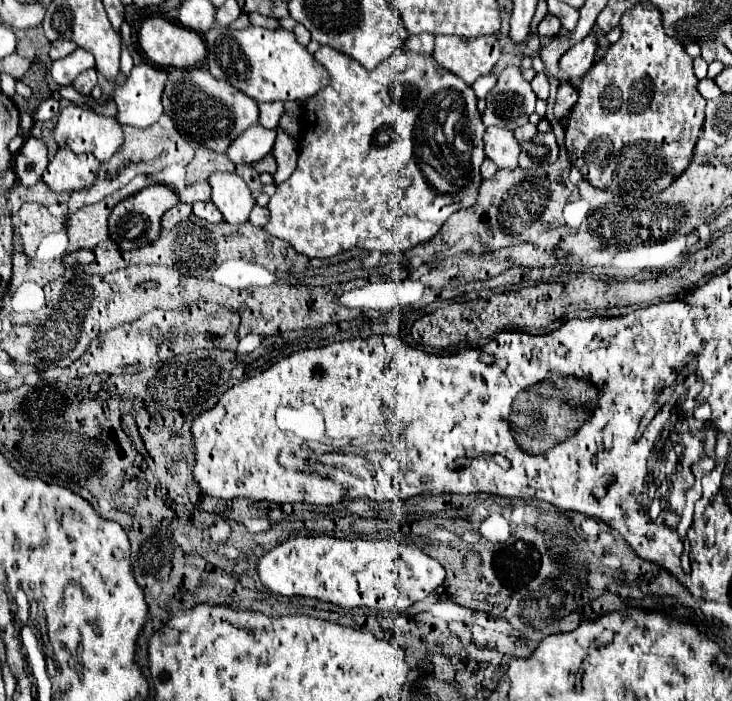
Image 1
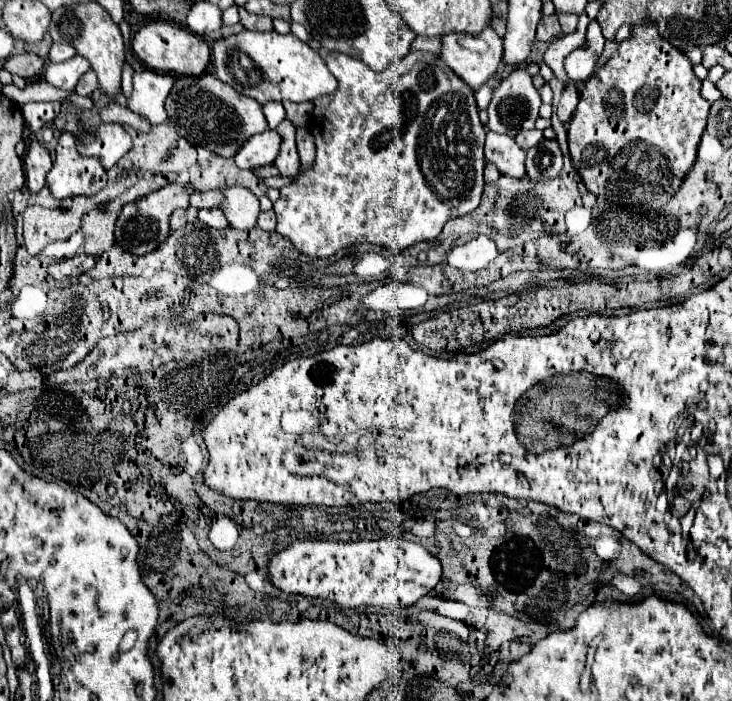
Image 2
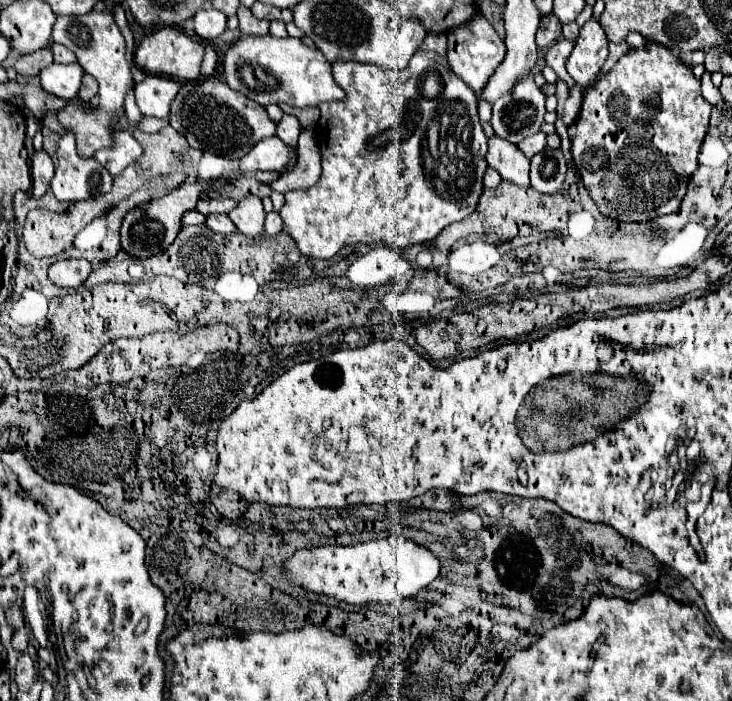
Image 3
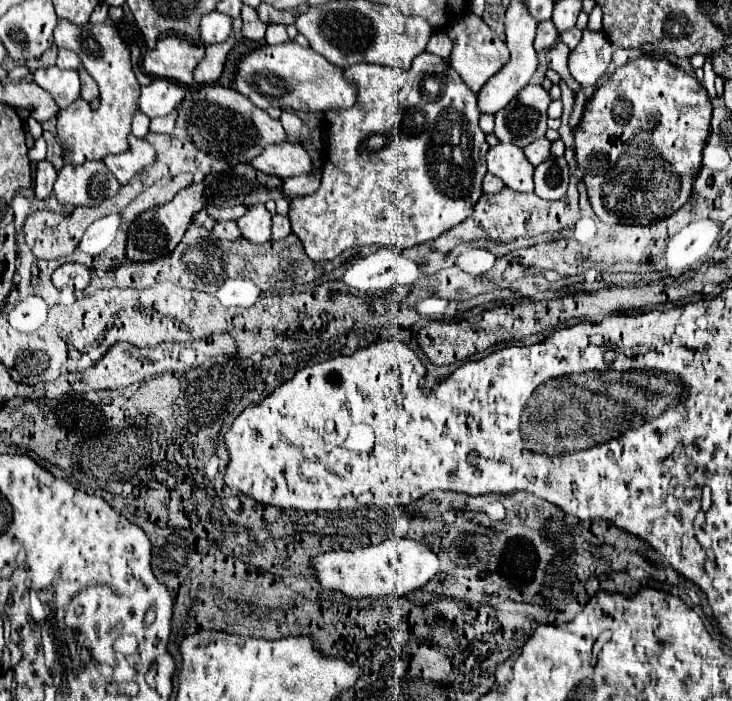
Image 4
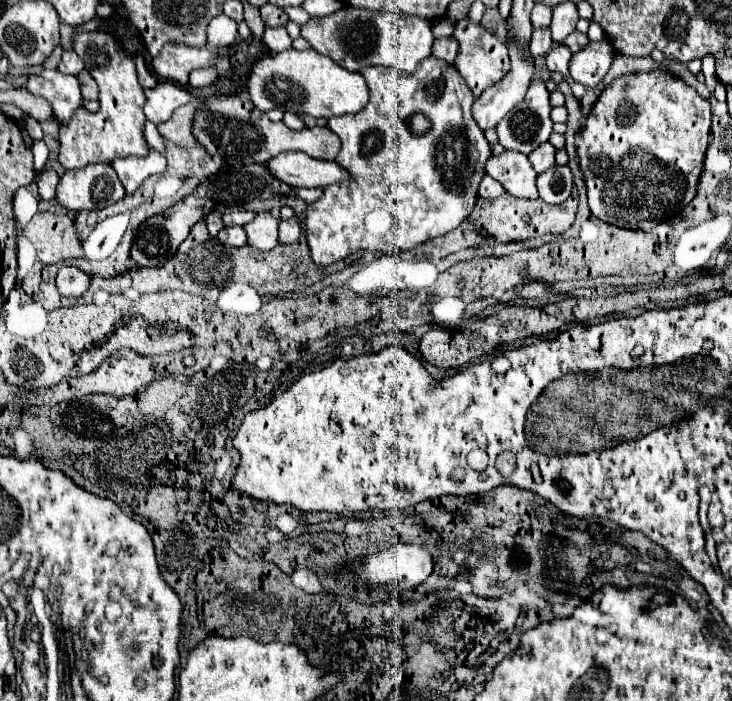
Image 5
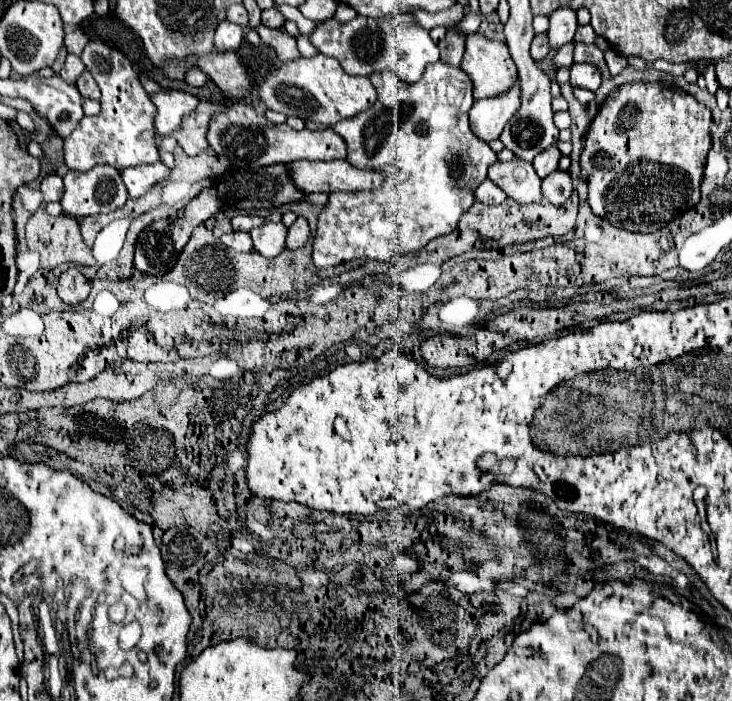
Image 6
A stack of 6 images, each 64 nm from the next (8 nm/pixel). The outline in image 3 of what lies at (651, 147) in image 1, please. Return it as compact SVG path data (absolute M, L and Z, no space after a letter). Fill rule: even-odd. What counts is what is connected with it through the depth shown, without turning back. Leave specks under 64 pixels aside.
M654 42L628 52L604 78L594 82L584 94L582 110L574 124L572 156L600 214L616 222L650 222L678 210L688 192L688 180L698 168L698 154L708 132L710 110L712 104L704 100L700 80L692 74L692 68L674 52ZM648 98L662 98L662 104L648 104Z

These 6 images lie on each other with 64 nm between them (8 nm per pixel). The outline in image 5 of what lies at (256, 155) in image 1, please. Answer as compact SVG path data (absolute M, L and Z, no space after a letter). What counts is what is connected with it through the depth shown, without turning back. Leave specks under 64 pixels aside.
M282 152L276 158L268 162L268 168L274 176L278 176L282 182L290 184L292 188L326 188L328 184L340 184L350 178L350 172L342 168L342 164L336 164L336 160L314 160L306 156L304 152Z

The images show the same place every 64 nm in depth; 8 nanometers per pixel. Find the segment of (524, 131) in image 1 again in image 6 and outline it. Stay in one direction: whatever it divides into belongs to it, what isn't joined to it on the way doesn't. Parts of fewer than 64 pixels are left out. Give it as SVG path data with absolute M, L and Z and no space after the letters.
M550 146L550 148L544 150L540 156L536 156L536 160L532 162L532 166L534 166L536 174L538 174L540 178L544 178L544 176L550 176L550 174L558 168L560 158L562 158L562 154L560 154L558 146Z

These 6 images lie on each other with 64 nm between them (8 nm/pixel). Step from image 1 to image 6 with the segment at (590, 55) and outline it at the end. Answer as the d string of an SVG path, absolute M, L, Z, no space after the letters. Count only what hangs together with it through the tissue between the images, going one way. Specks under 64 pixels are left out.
M572 64L570 68L570 84L574 88L586 88L590 92L596 92L602 84L600 72L590 64Z

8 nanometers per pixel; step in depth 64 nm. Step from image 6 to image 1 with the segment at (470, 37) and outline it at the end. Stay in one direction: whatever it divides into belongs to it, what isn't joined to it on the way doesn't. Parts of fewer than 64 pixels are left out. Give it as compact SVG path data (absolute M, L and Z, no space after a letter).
M496 34L478 38L436 36L434 60L446 70L460 76L472 86L480 76L490 74L500 58L500 42Z

